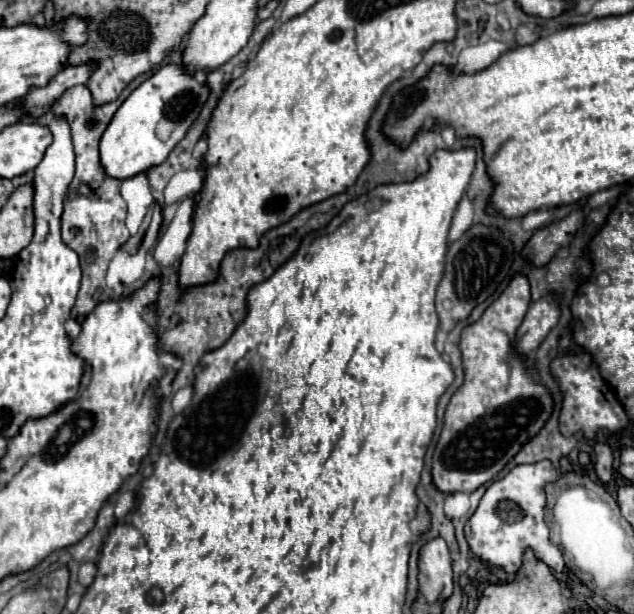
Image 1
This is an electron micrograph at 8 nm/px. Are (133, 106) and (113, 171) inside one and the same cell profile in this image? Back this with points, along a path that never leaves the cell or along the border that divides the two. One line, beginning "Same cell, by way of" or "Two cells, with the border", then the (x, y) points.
Same cell, by way of (111, 142)

